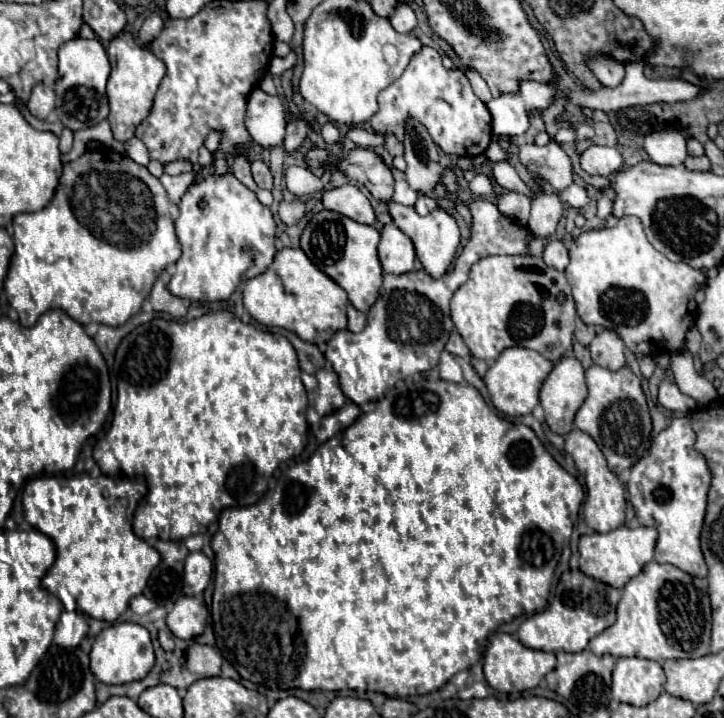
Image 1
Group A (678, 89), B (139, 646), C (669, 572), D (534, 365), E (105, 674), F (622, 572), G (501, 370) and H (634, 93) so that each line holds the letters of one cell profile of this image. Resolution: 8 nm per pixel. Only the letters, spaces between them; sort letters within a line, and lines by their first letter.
A H
B E
C
D G
F

